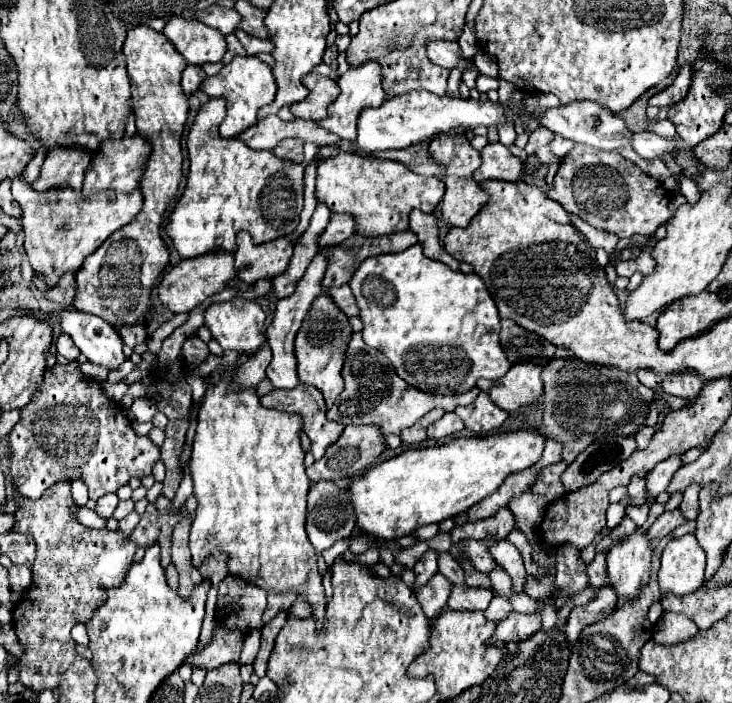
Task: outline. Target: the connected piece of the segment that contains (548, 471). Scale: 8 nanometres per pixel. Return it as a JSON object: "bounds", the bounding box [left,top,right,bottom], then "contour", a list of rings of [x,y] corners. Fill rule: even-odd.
{"bounds":[531,460,567,502],"contour":[[[559,460],[557,464],[549,464],[543,470],[537,472],[537,482],[531,486],[531,492],[537,492],[541,496],[545,496],[549,502],[557,500],[557,496],[563,496],[565,490],[561,486],[561,472],[567,468],[565,460]]]}

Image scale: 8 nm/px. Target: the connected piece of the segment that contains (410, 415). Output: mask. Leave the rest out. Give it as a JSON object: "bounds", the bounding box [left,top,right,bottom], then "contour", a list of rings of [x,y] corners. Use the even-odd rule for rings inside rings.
{"bounds":[327,332,479,434],"contour":[[[355,332],[345,358],[345,390],[337,398],[337,404],[327,412],[327,418],[349,426],[349,424],[375,424],[379,426],[381,434],[399,434],[405,428],[411,428],[421,416],[425,416],[433,408],[443,408],[445,412],[453,412],[457,406],[469,406],[479,396],[479,388],[473,388],[461,396],[437,396],[421,392],[413,386],[409,386],[403,378],[397,376],[393,364],[387,356],[383,356],[379,350],[365,344],[361,332]]]}

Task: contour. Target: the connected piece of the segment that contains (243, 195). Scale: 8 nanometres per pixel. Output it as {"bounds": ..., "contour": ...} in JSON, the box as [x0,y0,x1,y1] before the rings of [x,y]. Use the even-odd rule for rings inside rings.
{"bounds":[165,98,303,258],"contour":[[[213,98],[207,104],[201,106],[201,110],[195,116],[195,122],[187,136],[187,150],[189,150],[189,176],[187,186],[173,208],[169,222],[165,226],[167,236],[171,238],[175,250],[179,256],[193,258],[203,256],[207,252],[235,252],[235,236],[241,230],[247,230],[255,244],[265,244],[281,236],[289,236],[295,232],[299,224],[299,214],[303,210],[303,166],[285,162],[277,158],[273,152],[253,152],[251,148],[245,148],[237,138],[221,138],[219,136],[219,124],[225,118],[225,100]]]}

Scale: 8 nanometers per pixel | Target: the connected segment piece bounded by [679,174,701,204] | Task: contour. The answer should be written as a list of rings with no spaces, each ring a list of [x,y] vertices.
[[[679,174],[679,184],[681,184],[681,192],[683,192],[685,200],[687,200],[689,204],[695,204],[695,202],[699,200],[699,196],[701,196],[699,188],[697,188],[691,180],[687,180],[687,176],[681,176],[681,174]]]

